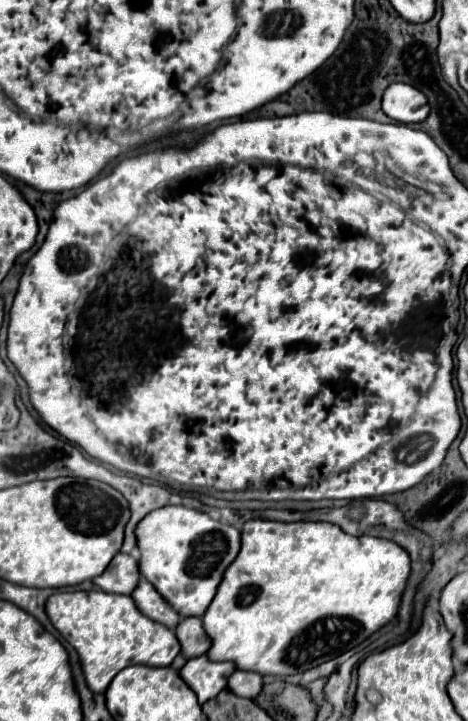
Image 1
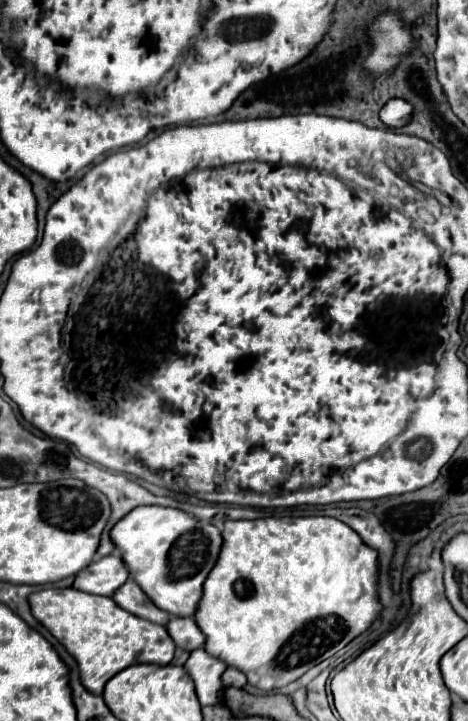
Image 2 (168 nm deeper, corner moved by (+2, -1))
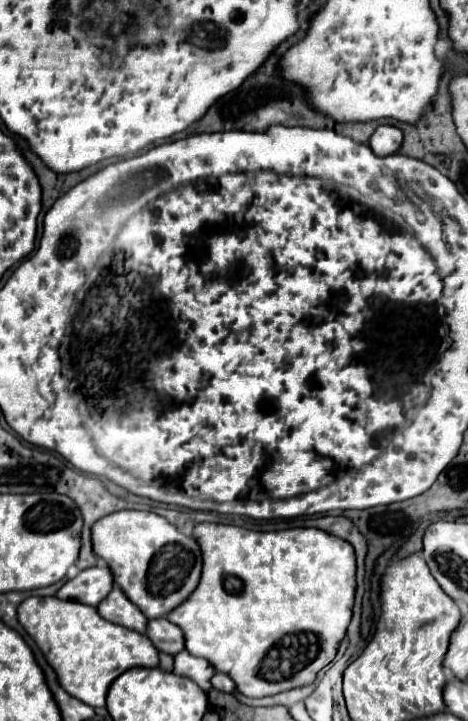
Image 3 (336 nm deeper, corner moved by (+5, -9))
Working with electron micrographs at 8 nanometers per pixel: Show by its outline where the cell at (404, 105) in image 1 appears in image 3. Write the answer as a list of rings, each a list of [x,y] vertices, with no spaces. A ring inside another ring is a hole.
[[[379,125],[367,141],[367,145],[379,157],[387,157],[387,155],[397,153],[401,143],[403,143],[403,133],[401,133],[401,129],[393,127],[393,125]]]

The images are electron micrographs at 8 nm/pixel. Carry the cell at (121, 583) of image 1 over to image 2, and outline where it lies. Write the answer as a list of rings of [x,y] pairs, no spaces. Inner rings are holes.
[[[108,555],[90,563],[74,581],[74,587],[80,591],[88,591],[94,595],[112,597],[118,587],[128,579],[128,569],[124,561],[116,555]]]

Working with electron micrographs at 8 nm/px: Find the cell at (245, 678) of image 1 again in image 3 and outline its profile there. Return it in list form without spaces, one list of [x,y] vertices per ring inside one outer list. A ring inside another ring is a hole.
[[[215,673],[211,685],[213,685],[215,689],[219,689],[219,691],[225,691],[225,693],[233,693],[233,691],[235,691],[235,683],[233,683],[231,677],[225,675],[225,673]]]

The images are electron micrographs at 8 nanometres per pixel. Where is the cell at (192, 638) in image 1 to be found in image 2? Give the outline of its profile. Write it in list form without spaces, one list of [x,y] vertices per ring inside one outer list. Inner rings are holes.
[[[174,617],[172,621],[168,621],[166,625],[170,637],[176,641],[176,647],[184,649],[184,651],[192,651],[192,649],[200,649],[206,643],[204,633],[198,629],[194,619],[188,617]]]

